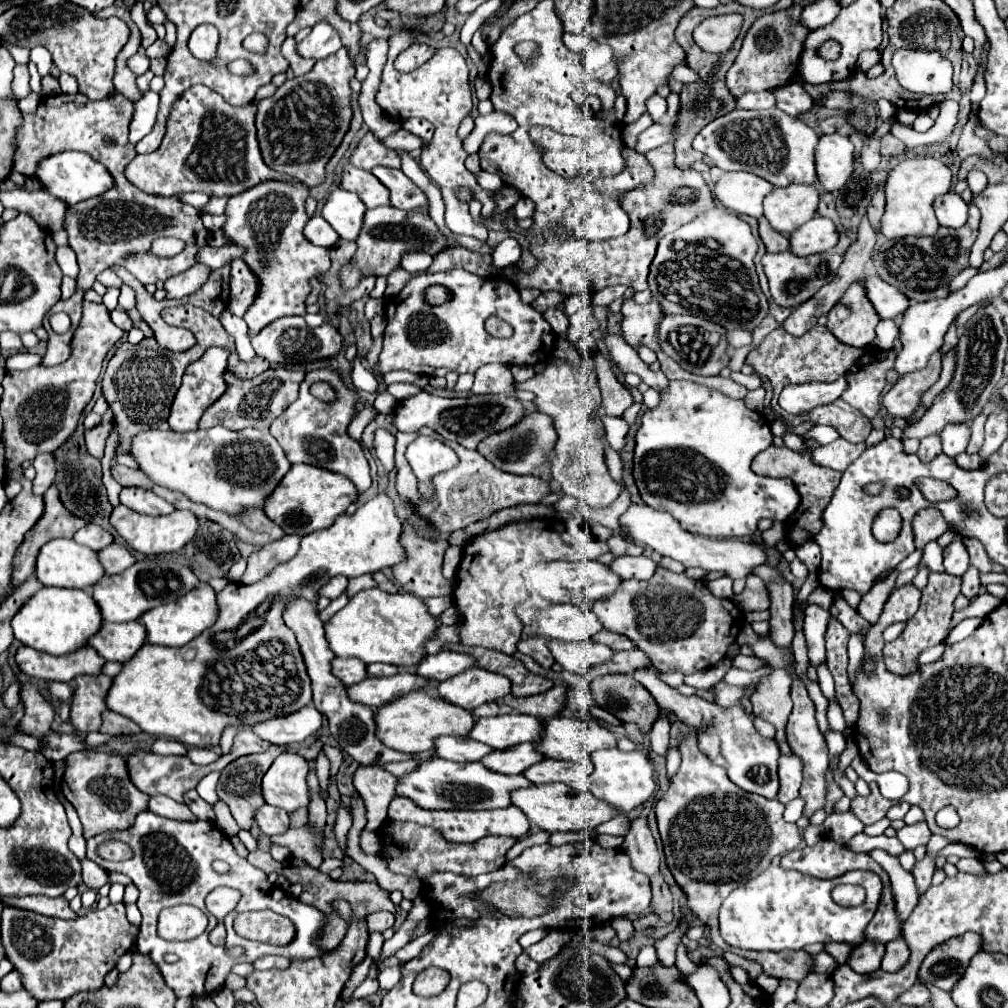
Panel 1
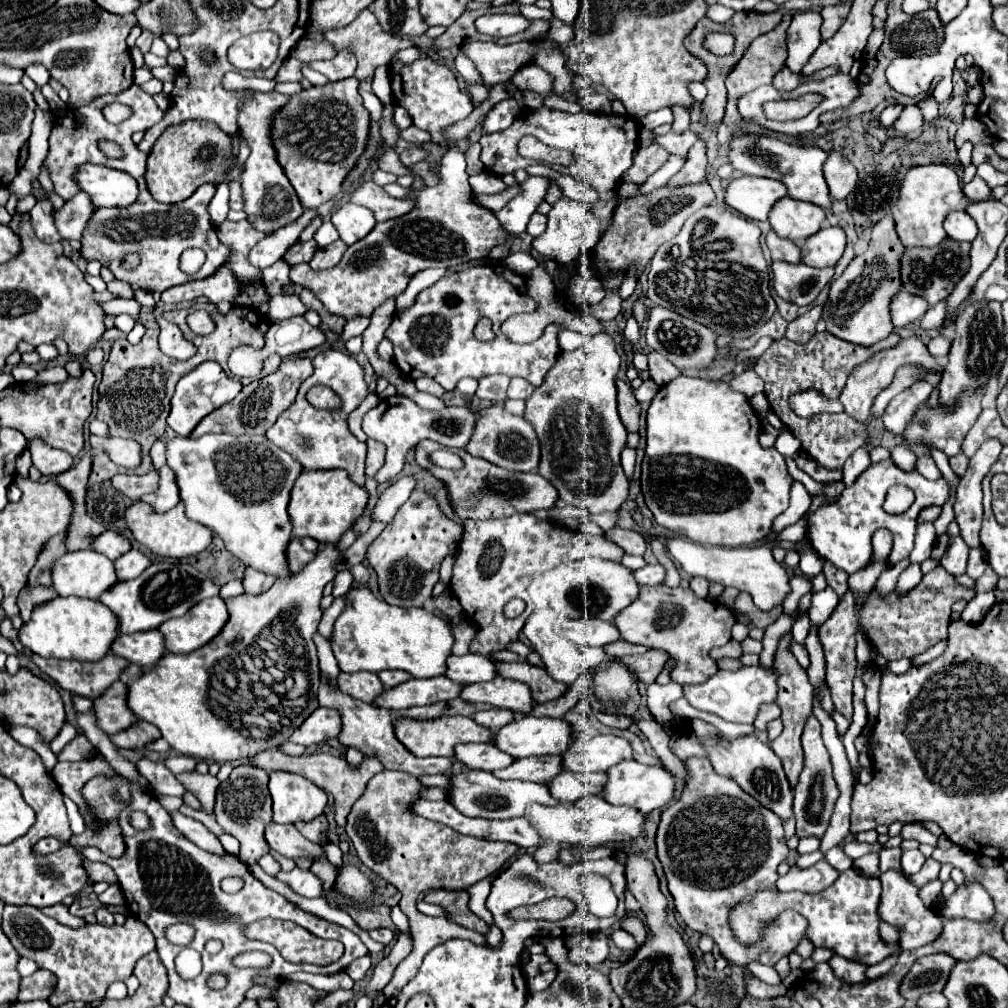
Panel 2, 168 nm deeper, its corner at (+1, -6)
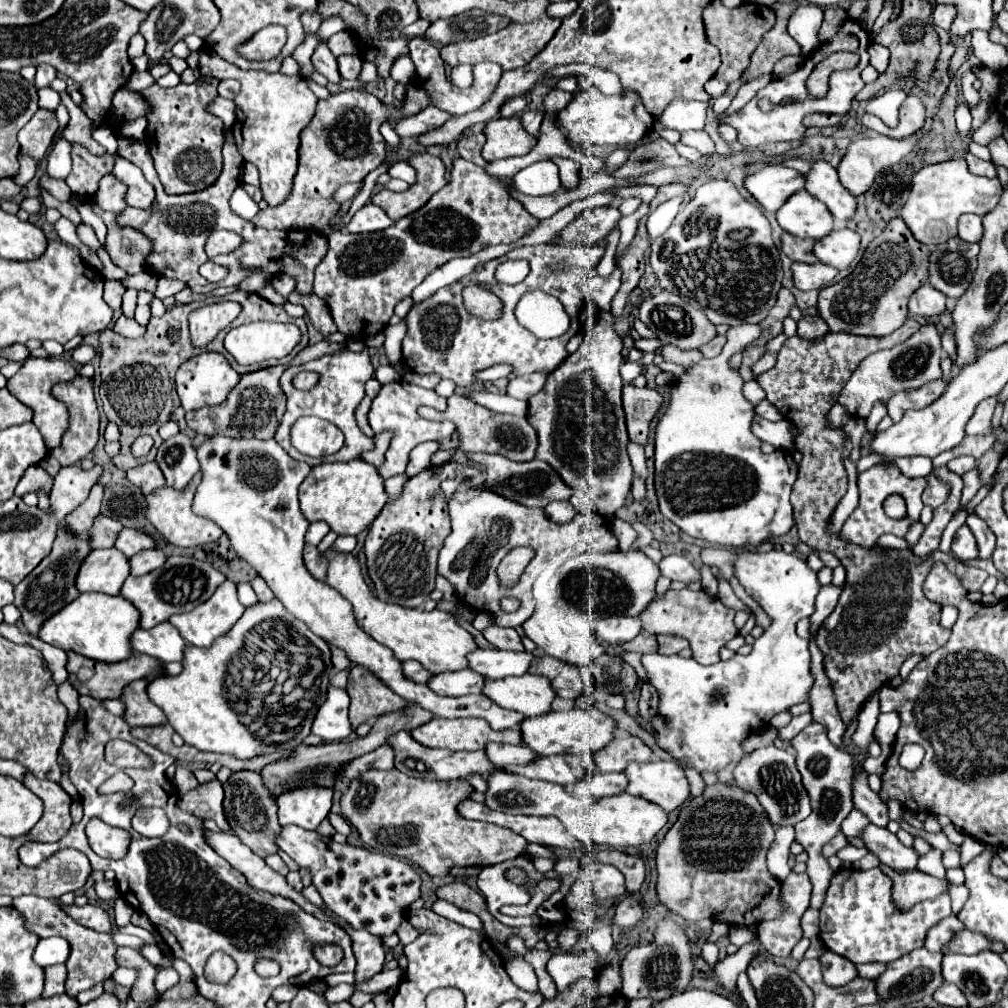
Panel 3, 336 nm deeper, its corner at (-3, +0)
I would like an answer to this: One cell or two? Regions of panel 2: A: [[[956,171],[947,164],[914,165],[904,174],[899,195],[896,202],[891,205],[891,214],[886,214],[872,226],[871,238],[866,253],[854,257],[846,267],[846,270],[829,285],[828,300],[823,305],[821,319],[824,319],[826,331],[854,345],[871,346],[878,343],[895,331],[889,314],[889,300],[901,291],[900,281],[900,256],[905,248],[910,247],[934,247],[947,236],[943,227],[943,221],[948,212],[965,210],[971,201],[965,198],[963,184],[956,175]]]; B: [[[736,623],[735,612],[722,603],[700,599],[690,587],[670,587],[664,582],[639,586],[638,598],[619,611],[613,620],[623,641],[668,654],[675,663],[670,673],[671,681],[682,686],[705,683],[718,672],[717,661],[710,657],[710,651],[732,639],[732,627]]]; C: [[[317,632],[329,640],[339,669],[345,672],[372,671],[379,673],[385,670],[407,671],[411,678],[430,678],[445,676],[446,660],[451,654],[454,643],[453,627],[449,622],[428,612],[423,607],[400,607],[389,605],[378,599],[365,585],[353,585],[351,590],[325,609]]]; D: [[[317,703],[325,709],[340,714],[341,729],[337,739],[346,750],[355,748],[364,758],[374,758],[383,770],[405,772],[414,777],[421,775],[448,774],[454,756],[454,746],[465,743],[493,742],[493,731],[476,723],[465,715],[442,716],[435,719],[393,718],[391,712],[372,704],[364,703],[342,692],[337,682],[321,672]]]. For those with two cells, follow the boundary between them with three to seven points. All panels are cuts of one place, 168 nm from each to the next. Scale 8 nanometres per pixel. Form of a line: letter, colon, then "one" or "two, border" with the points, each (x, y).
A: two, border (891, 214), (894, 230), (904, 248)
B: one
C: two, border (345, 596), (345, 606), (335, 619), (329, 640)
D: two, border (393, 718), (392, 726), (395, 736), (413, 754), (421, 757), (439, 755), (452, 758)

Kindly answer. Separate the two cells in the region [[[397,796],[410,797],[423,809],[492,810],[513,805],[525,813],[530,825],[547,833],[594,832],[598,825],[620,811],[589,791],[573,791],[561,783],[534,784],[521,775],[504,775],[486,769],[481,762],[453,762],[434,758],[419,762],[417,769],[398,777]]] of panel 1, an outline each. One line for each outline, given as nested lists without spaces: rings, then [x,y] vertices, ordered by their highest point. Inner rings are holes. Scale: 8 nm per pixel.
[[[434,758],[419,762],[417,769],[398,777],[397,796],[410,797],[423,809],[443,810],[492,810],[512,805],[513,791],[533,786],[521,775],[504,775],[486,769],[481,762],[453,762]]]
[[[561,783],[533,784],[529,788],[521,788],[513,791],[512,805],[521,809],[525,813],[530,825],[537,830],[547,831],[547,833],[559,832],[586,832],[587,829],[594,832],[598,825],[620,814],[620,811],[597,799],[589,791],[573,791],[567,785]]]

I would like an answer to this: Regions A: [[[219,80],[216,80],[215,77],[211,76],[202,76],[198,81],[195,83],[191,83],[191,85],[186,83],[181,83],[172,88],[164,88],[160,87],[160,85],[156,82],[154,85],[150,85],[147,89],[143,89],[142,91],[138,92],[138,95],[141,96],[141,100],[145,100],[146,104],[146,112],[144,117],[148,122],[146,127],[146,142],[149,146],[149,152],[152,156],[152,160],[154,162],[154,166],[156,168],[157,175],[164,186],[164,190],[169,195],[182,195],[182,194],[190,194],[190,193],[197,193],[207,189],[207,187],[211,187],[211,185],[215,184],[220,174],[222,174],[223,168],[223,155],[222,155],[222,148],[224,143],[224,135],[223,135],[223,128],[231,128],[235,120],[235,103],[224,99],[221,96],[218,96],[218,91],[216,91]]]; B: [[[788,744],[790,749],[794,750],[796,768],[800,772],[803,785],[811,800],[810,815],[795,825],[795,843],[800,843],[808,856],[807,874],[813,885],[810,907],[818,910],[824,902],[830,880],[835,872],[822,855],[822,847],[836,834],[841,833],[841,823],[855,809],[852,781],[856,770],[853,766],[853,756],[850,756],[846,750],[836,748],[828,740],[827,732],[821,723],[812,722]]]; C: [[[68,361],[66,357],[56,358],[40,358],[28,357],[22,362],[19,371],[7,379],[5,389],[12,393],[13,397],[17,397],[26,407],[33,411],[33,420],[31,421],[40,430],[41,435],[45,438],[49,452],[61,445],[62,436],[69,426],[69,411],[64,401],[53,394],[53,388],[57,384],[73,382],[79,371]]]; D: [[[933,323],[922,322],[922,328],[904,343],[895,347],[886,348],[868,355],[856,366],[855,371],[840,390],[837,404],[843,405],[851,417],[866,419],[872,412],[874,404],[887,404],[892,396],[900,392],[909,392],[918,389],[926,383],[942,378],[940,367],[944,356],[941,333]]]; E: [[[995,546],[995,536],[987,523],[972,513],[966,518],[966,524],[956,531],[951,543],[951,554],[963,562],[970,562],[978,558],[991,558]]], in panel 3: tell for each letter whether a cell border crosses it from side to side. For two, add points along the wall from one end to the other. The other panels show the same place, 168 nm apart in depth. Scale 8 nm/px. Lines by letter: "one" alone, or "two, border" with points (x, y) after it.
A: two, border (217, 95), (206, 108), (214, 113), (225, 127)
B: one
C: one
D: one
E: two, border (966, 524), (976, 541), (979, 556)

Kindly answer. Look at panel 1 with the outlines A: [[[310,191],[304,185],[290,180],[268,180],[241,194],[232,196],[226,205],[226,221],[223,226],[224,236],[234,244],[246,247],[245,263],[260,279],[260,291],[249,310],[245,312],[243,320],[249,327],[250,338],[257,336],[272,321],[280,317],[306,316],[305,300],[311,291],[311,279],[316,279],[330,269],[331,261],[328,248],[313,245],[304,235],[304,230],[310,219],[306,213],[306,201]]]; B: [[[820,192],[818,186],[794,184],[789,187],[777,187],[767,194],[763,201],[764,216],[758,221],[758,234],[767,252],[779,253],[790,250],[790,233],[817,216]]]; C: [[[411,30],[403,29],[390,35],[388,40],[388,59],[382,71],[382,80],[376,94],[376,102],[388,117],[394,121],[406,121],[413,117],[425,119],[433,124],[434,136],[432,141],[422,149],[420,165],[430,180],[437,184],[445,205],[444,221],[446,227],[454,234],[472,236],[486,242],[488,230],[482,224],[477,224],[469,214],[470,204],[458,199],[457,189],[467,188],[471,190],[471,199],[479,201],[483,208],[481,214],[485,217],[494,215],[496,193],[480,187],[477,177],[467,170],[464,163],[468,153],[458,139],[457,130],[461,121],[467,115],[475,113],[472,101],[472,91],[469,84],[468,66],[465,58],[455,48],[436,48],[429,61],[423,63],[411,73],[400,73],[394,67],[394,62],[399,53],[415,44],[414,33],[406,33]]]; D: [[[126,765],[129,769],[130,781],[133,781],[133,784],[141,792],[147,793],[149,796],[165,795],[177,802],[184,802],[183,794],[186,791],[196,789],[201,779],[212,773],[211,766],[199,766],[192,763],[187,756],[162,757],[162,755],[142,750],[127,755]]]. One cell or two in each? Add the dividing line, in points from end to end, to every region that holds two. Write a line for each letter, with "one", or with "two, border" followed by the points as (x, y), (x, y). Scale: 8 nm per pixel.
A: one
B: two, border (765, 216), (776, 230), (788, 236)
C: one
D: one

